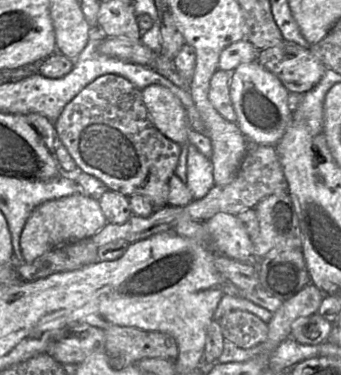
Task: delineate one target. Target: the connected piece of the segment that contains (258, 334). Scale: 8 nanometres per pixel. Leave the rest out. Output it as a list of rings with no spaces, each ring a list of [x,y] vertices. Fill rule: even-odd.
[[[233,310],[219,320],[223,337],[243,349],[263,343],[268,337],[268,325],[258,316],[244,310]]]

